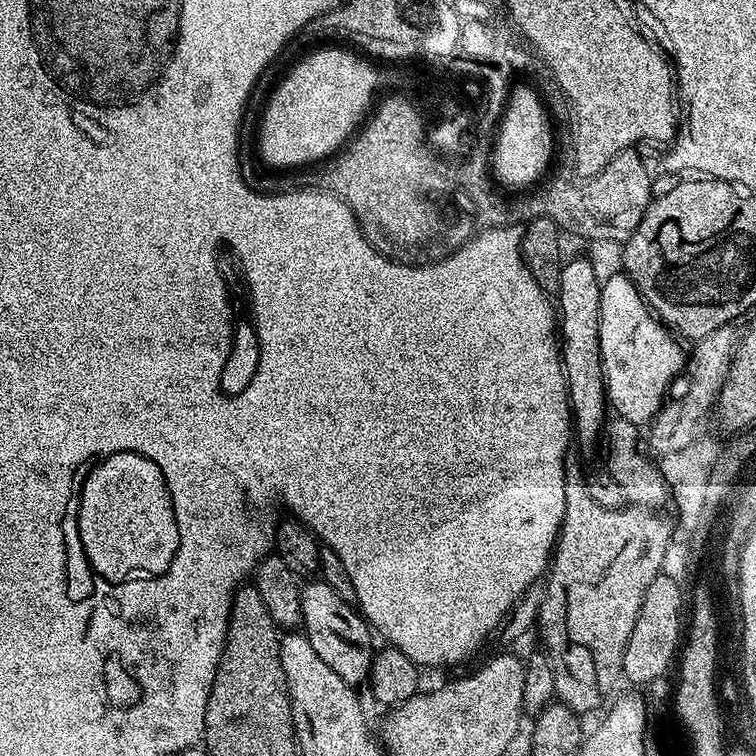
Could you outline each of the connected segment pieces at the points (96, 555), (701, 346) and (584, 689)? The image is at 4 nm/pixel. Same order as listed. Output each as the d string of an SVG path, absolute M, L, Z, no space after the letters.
M130 458L118 469L120 480L97 478L86 490L86 551L90 575L97 589L105 592L124 592L127 585L150 582L150 578L161 576L166 574L166 570L170 570L170 562L174 562L174 554L180 545L168 485L168 479L172 475L173 471L163 468L159 462Z
M735 327L719 328L695 341L693 350L687 357L684 371L676 377L668 387L668 395L660 413L650 422L646 432L646 448L649 453L653 451L668 452L672 449L683 448L684 444L696 436L700 430L700 415L711 403L714 395L720 394L724 378L732 357L738 347L738 332Z
M569 445L567 453L564 456L564 487L566 493L566 510L564 511L564 521L560 527L560 538L556 541L554 555L550 561L550 567L546 572L546 581L543 585L544 597L540 603L540 615L538 617L538 633L544 639L543 647L548 653L548 659L552 662L554 672L554 686L556 687L556 696L559 703L564 704L572 712L584 714L592 712L604 700L604 695L608 692L608 687L615 682L616 676L622 672L622 658L626 650L626 642L630 642L630 634L634 630L634 622L638 622L638 610L642 610L642 598L646 598L646 586L654 582L657 573L657 564L660 562L660 556L663 556L664 543L668 537L666 527L657 520L656 517L649 516L646 512L635 512L631 506L625 506L618 510L606 510L606 506L598 506L590 497L590 490L587 484L586 472L583 472L580 464L581 449L577 445Z

